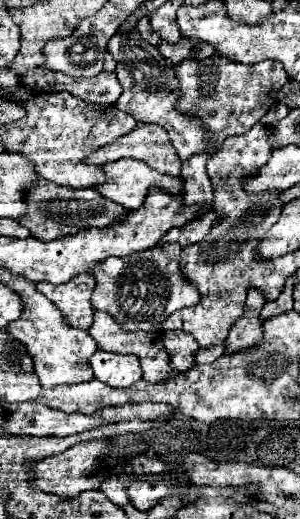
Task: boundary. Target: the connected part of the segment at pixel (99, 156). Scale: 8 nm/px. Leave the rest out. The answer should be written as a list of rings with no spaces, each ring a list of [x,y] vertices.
[[[138,125],[132,133],[126,137],[120,137],[102,149],[98,153],[92,153],[86,157],[86,161],[94,165],[104,165],[108,161],[118,161],[122,157],[132,157],[138,161],[146,161],[160,173],[178,177],[180,175],[180,159],[178,153],[168,139],[166,129],[160,125]]]

